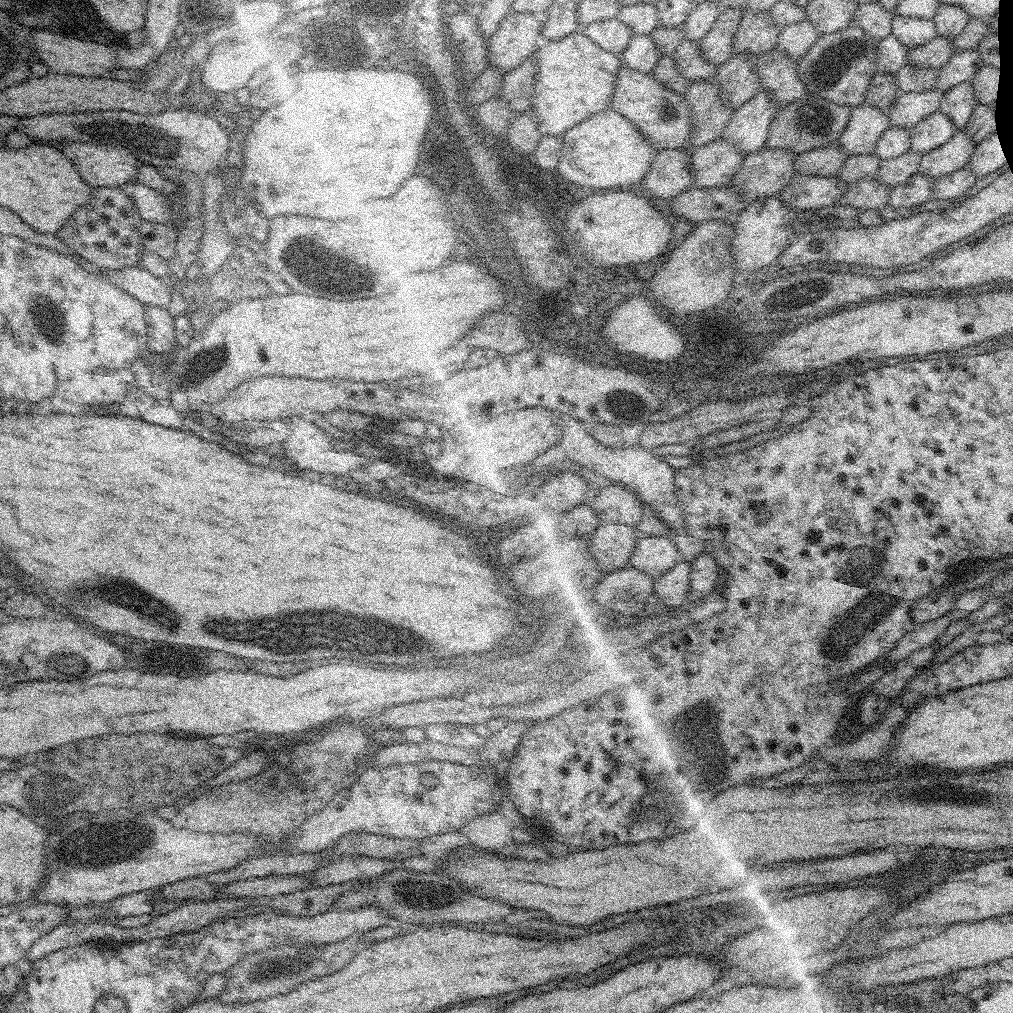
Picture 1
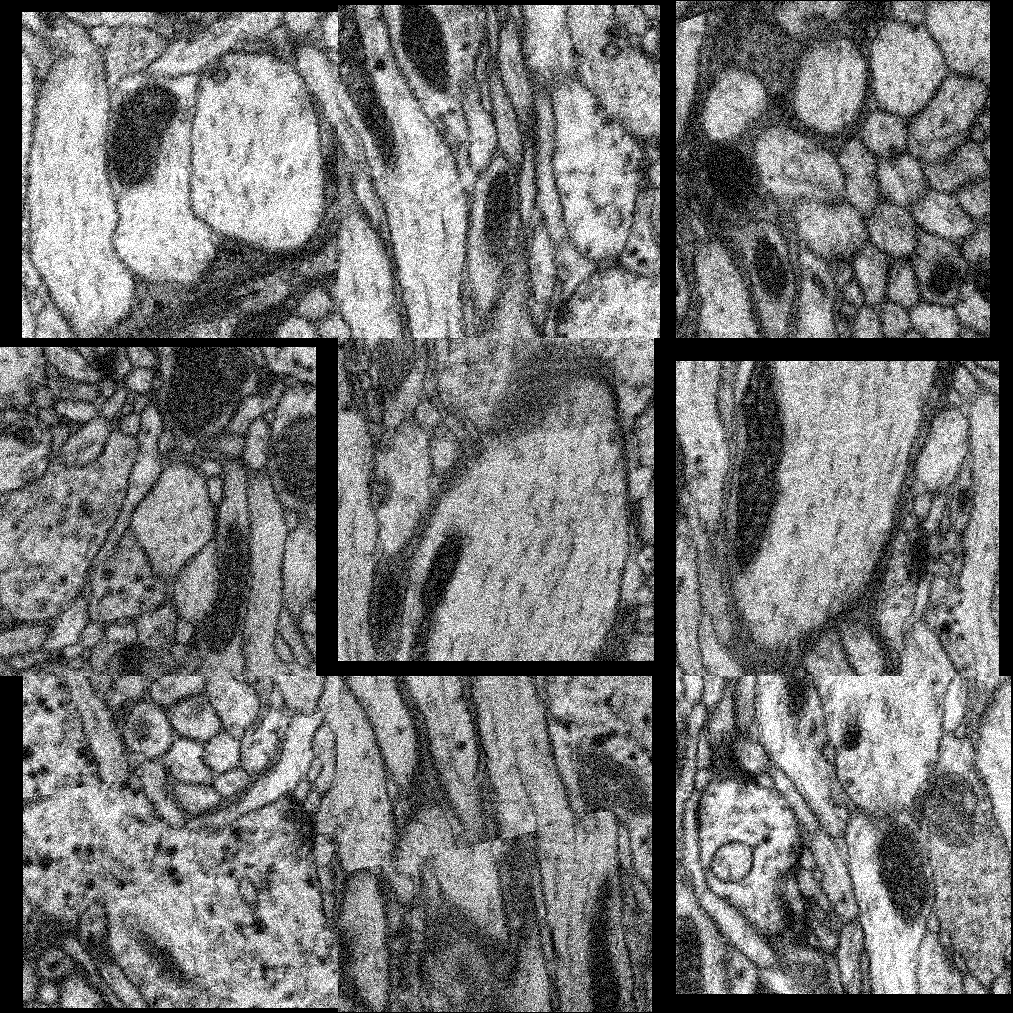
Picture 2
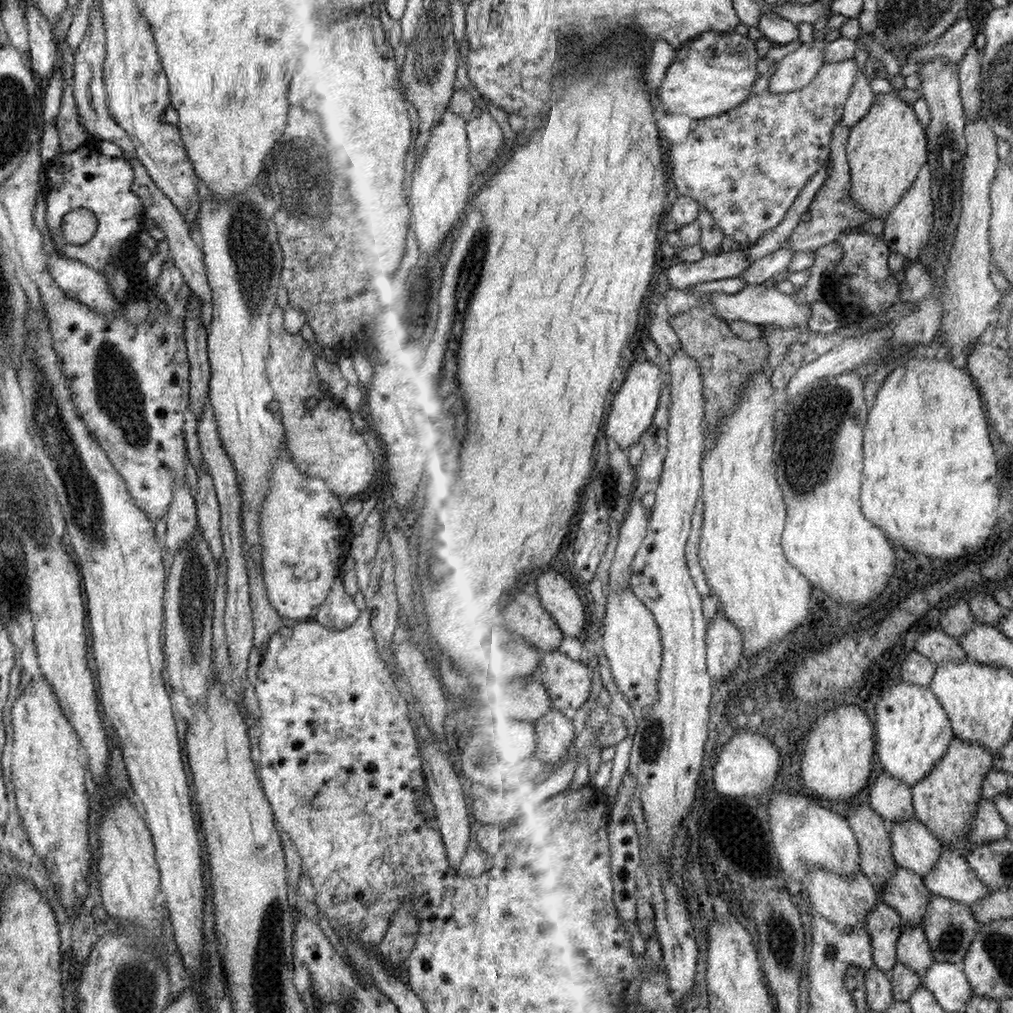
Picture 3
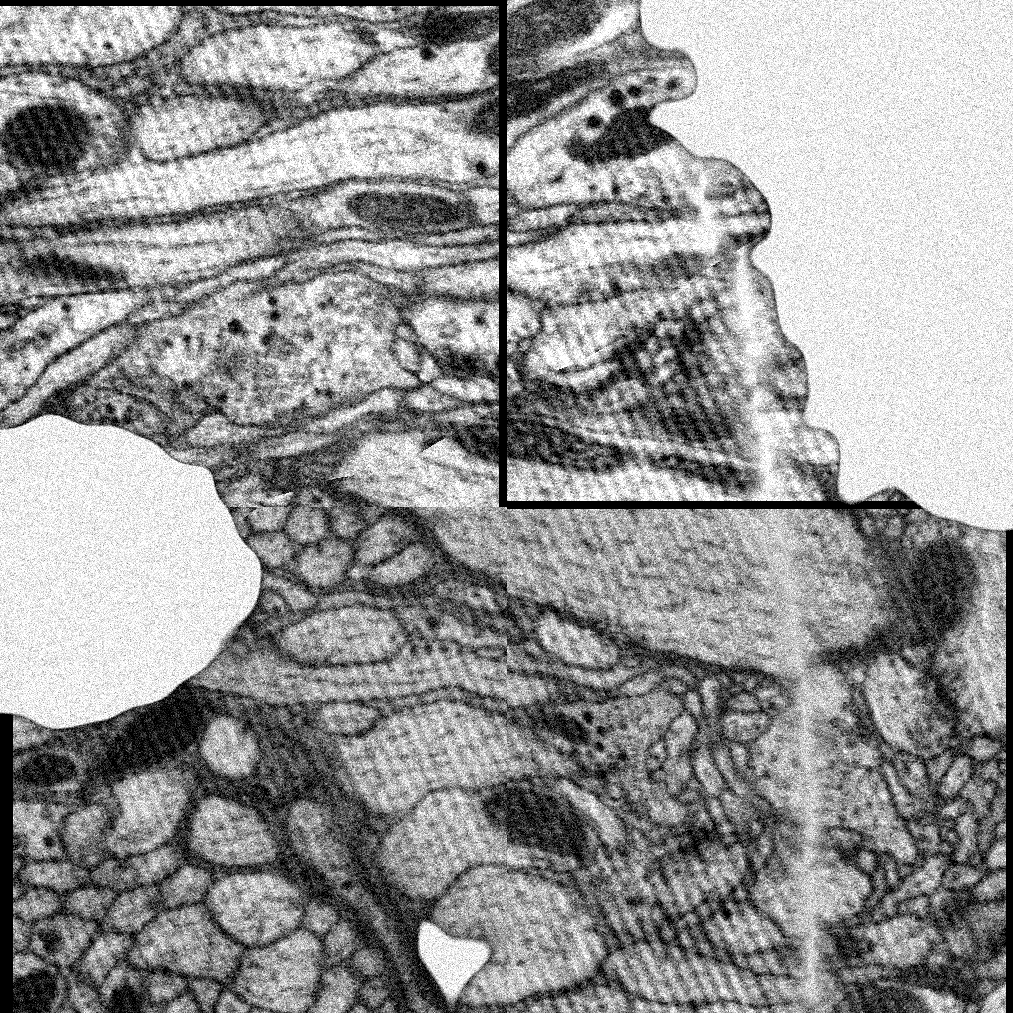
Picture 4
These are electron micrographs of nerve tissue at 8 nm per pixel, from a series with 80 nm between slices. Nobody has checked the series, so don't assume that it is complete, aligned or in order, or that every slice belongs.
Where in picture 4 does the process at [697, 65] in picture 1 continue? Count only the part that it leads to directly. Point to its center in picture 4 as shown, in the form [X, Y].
[181, 1011]

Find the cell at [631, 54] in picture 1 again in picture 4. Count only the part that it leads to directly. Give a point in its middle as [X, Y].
[229, 1011]

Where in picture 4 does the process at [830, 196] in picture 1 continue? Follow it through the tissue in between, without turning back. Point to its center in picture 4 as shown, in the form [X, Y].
[65, 876]

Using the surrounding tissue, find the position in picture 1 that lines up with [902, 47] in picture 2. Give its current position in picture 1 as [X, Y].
[595, 153]

